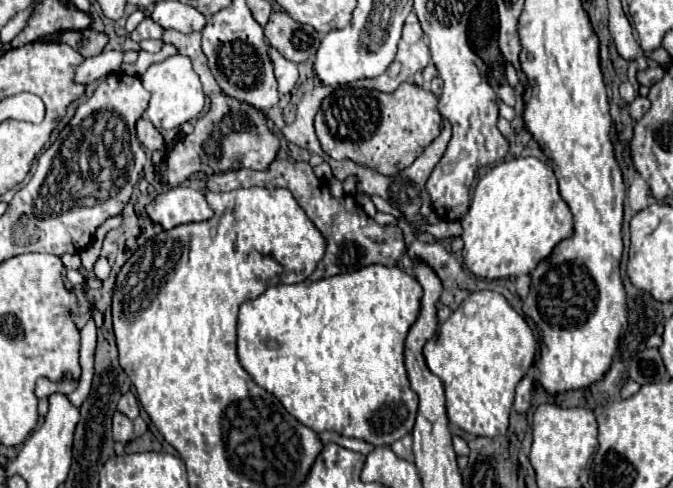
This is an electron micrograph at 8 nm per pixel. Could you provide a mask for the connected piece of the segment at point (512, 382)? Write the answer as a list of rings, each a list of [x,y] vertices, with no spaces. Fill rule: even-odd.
[[[480,290],[466,298],[460,308],[452,312],[452,316],[440,326],[436,338],[430,338],[424,344],[424,358],[428,368],[444,384],[448,420],[474,436],[494,438],[508,430],[508,416],[514,404],[514,390],[516,384],[528,374],[530,366],[534,364],[536,340],[526,320],[506,302],[502,294],[492,290]],[[462,306],[478,306],[478,312],[474,316],[466,316]]]

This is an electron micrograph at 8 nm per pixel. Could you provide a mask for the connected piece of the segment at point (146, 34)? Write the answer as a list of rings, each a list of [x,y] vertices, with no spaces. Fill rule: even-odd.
[[[146,16],[146,18],[138,24],[138,28],[130,34],[130,38],[132,38],[134,42],[140,42],[140,40],[144,40],[144,38],[156,38],[156,40],[160,40],[162,34],[164,34],[164,28],[162,28],[160,24],[156,24],[150,16]]]

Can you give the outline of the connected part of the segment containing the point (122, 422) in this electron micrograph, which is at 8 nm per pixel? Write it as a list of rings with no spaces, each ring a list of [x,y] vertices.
[[[116,412],[116,414],[114,414],[114,420],[112,420],[112,434],[114,434],[114,440],[116,440],[116,442],[128,444],[128,442],[134,438],[132,420],[126,418],[124,414]]]

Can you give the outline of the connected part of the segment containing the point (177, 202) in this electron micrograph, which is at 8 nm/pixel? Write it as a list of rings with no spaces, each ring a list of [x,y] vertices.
[[[176,186],[164,194],[158,194],[148,206],[146,214],[154,224],[170,230],[188,222],[204,222],[212,218],[212,208],[200,190],[188,186]]]

